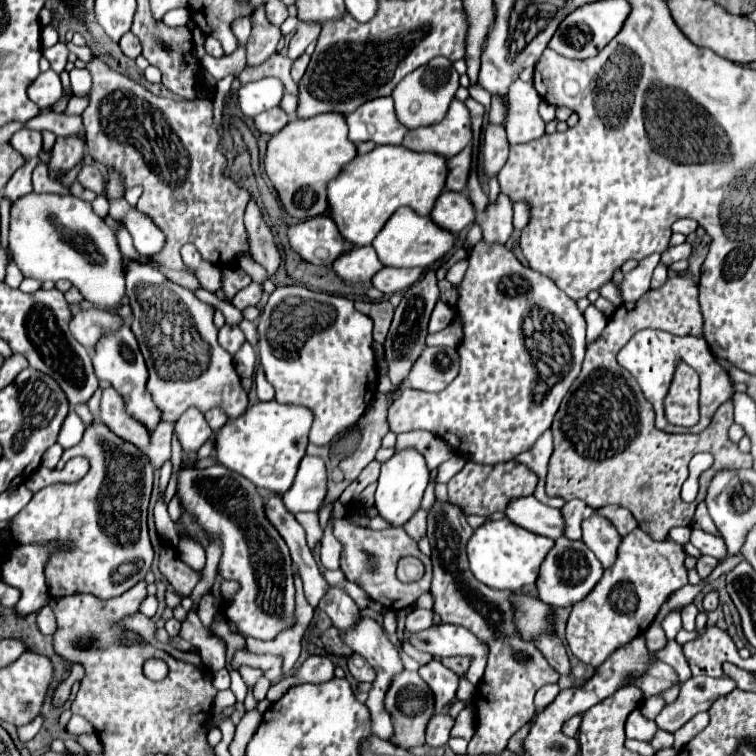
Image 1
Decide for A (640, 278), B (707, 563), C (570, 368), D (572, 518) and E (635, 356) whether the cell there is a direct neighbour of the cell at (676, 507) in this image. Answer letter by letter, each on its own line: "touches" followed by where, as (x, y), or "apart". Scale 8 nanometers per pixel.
A: touches (637, 299)
B: apart
C: touches (570, 387)
D: touches (583, 501)
E: touches (678, 432)

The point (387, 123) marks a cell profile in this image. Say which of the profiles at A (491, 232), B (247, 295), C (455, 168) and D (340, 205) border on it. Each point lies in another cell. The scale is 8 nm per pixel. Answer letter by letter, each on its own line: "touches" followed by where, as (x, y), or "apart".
A: apart
B: apart
C: apart
D: touches (388, 144)

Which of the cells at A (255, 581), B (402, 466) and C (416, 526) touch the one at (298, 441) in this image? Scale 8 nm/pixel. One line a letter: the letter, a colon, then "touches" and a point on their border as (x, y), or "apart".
A: touches (238, 473)
B: apart
C: apart

